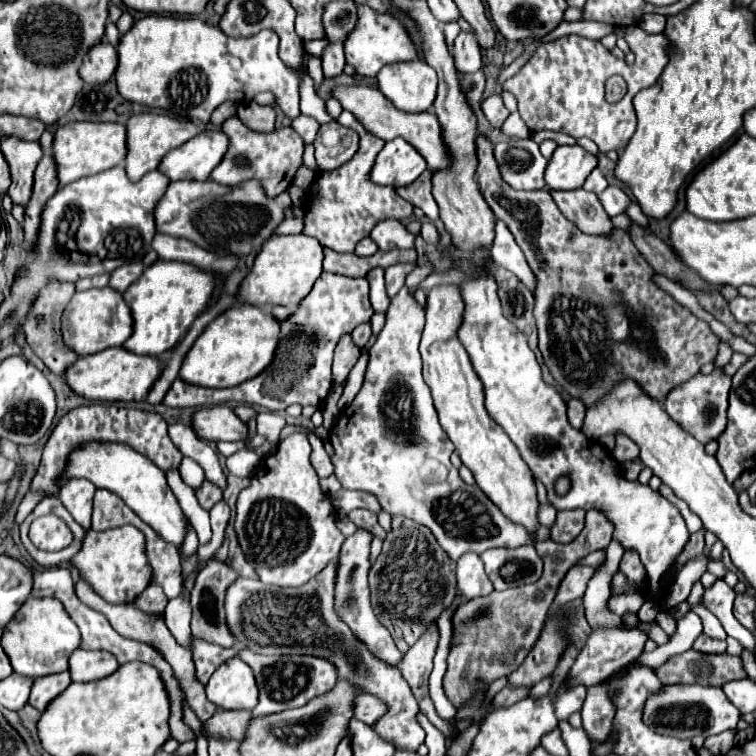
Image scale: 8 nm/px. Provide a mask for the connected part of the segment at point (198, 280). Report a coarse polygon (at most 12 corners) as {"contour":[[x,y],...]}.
{"contour":[[155,261],[123,293],[123,347],[159,357],[207,309],[213,273]]}

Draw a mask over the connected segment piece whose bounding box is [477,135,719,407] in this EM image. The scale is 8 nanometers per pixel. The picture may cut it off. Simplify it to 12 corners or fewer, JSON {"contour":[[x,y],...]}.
{"contour":[[477,137],[477,183],[537,275],[539,349],[591,407],[653,399],[719,337],[651,281],[625,231],[585,235],[515,191]]}

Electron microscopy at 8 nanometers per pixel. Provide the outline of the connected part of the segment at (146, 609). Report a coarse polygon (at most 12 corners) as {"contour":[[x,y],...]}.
{"contour":[[151,583],[131,601],[143,613],[163,617],[167,597]]}

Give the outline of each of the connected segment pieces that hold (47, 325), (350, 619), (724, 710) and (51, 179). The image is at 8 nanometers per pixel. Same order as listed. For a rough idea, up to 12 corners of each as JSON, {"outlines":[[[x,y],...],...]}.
{"outlines":[[[71,283],[41,291],[23,331],[53,373],[77,359],[59,331]],[[371,531],[345,539],[337,613],[381,659],[399,663],[389,629],[369,601]],[[669,685],[645,703],[657,733],[691,739],[735,729],[721,687]],[[45,155],[25,207],[25,241],[33,245],[45,203],[57,191],[57,171]]]}

